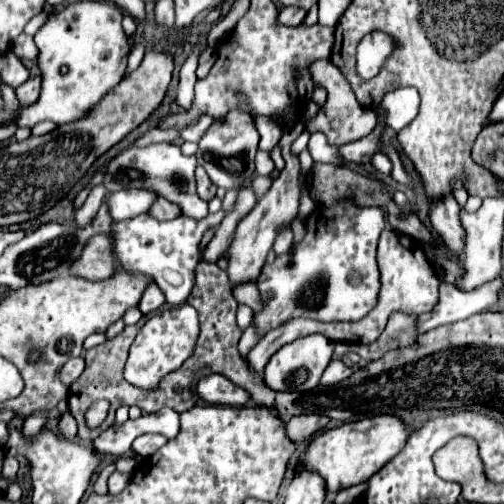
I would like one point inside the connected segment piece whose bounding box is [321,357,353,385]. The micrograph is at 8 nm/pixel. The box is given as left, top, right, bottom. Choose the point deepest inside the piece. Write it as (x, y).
(337, 371)

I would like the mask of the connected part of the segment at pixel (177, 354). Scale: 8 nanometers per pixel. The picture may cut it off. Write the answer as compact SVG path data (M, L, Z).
M181 305L181 307L167 309L153 315L141 327L141 331L137 333L131 345L129 359L123 373L125 379L131 385L137 385L145 391L157 389L165 375L169 375L171 371L177 371L193 355L197 337L199 337L199 321L197 321L197 311L191 305Z

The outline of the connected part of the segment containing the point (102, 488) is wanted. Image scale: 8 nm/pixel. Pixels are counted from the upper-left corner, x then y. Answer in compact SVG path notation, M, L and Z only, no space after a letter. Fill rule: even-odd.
M112 463L110 467L104 468L101 473L99 473L99 477L97 477L97 481L95 481L95 491L97 491L97 493L101 493L101 495L108 493L108 479L115 470L115 464Z

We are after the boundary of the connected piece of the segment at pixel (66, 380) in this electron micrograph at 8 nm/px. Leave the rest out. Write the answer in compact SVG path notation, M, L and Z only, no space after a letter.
M77 357L77 359L71 359L71 361L67 361L65 365L63 365L63 369L61 369L61 373L59 373L59 377L61 377L61 383L65 385L65 387L69 387L69 385L73 385L73 381L83 373L83 357Z

